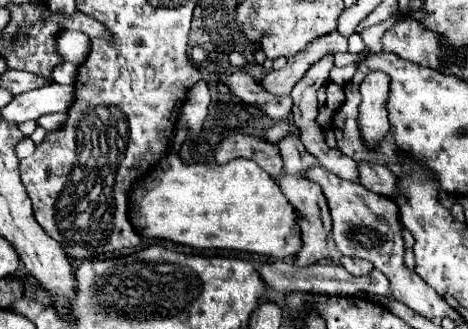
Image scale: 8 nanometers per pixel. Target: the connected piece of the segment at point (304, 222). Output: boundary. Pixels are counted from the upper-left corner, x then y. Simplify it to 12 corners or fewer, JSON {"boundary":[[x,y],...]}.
{"boundary":[[298,134],[278,142],[280,188],[300,216],[296,264],[330,262],[332,228],[322,188],[304,172],[320,164]]}

